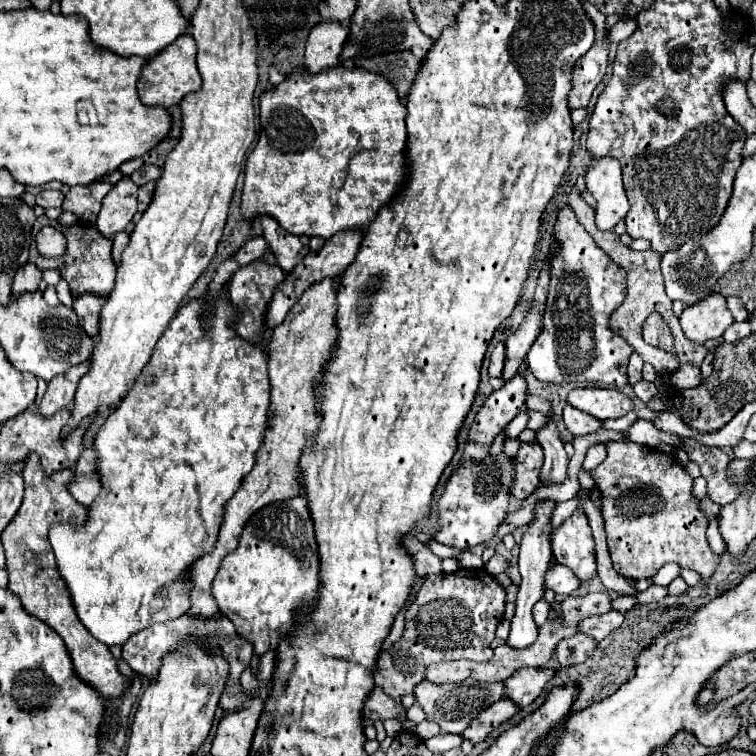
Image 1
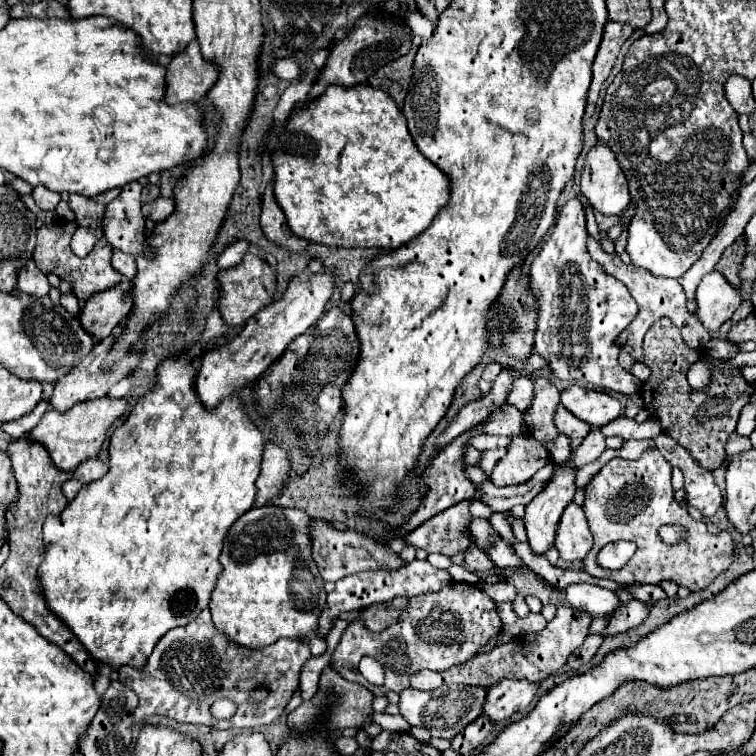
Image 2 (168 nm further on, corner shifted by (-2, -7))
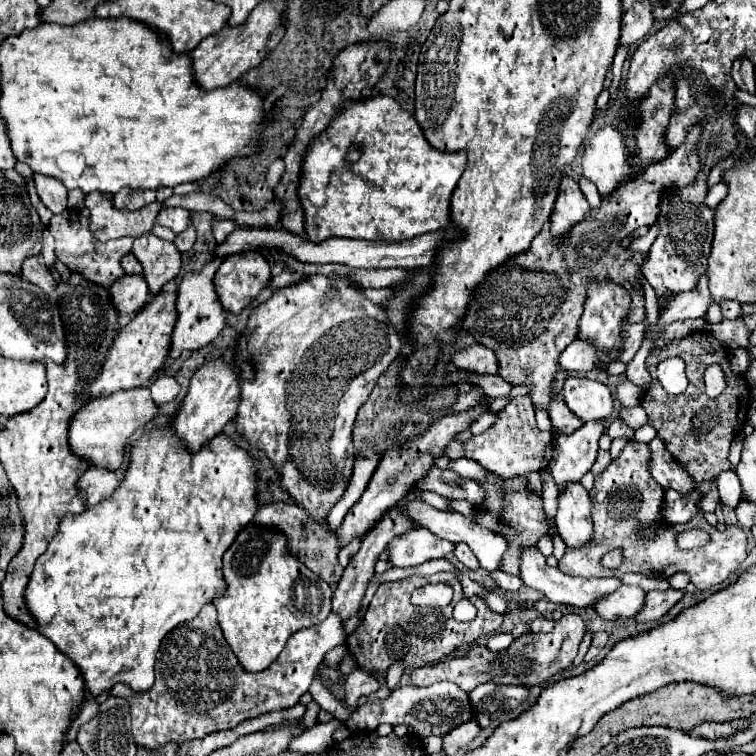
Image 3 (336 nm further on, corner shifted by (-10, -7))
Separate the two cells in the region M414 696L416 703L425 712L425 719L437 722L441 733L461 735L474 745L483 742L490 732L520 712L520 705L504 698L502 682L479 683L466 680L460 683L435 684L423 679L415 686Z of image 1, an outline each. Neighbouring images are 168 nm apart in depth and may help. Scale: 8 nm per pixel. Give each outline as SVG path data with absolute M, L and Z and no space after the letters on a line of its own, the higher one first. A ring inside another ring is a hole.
M423 679L415 686L414 696L416 703L425 712L425 719L437 722L441 733L461 735L465 728L469 727L469 723L480 715L480 712L504 698L504 684L502 682L479 683L474 680L435 684Z
M502 698L502 700L491 704L485 711L480 712L476 719L469 723L461 736L464 740L470 740L474 745L483 742L490 732L493 732L503 722L512 718L520 710L520 705L514 704L512 700Z

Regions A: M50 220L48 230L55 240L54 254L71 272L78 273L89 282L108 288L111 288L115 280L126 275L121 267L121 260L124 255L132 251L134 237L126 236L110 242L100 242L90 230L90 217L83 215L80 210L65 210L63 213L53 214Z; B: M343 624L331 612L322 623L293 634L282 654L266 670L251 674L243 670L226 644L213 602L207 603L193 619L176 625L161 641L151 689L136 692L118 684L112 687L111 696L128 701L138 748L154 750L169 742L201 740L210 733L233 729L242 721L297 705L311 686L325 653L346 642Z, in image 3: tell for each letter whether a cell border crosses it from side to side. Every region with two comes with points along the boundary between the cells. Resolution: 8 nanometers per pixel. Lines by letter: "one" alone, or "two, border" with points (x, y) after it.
A: one
B: one

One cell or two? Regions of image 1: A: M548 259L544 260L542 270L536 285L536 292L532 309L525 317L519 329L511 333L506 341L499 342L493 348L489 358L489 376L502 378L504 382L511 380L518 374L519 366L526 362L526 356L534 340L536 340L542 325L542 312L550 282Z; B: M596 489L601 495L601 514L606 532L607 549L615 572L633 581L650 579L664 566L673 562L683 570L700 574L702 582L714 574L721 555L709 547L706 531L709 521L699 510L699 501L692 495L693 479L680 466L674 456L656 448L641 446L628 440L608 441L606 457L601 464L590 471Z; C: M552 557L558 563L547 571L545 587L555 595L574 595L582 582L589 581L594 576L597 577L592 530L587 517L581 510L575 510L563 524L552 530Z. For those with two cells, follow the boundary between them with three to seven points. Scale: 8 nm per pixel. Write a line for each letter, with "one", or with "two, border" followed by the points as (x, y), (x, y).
A: two, border (503, 342), (505, 350), (500, 377)
B: one
C: two, border (558, 563), (567, 566), (582, 581)

